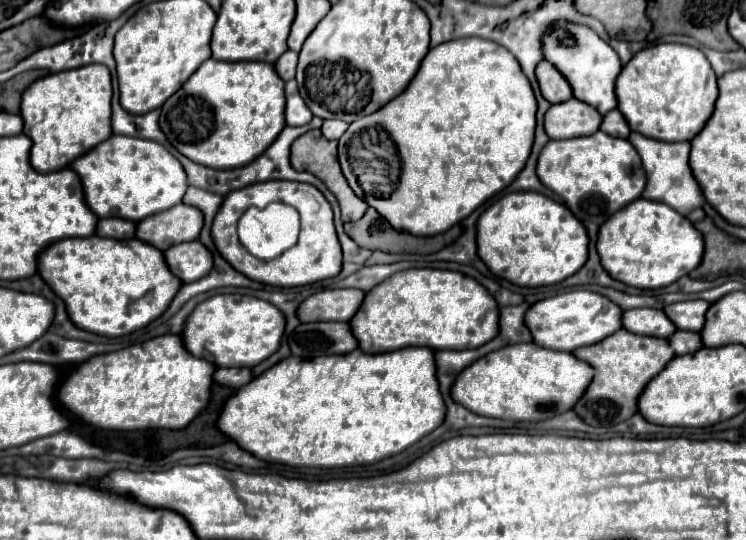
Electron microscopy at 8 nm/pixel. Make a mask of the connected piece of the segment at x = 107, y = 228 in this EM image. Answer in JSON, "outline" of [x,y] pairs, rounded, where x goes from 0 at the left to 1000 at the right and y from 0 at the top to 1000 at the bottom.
{"outline":[[[134,406],[129,435],[150,443],[177,443],[182,439],[182,413],[174,413],[169,406]]]}

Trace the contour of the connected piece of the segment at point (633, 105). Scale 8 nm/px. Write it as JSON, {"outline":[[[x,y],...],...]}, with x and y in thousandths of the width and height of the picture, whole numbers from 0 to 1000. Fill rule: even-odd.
{"outline":[[[887,80],[861,91],[834,128],[834,135],[826,146],[826,183],[828,206],[839,217],[847,243],[882,261],[928,261],[930,250],[941,243],[941,235],[957,206],[957,191],[962,183],[962,154],[949,109],[938,91],[912,80]]]}

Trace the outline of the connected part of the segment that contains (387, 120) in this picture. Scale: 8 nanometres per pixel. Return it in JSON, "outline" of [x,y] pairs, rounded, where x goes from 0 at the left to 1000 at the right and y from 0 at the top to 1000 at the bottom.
{"outline":[[[630,69],[579,87],[544,169],[504,209],[475,224],[461,250],[475,254],[493,235],[512,235],[523,250],[531,272],[536,272],[534,291],[539,317],[531,350],[520,365],[512,365],[504,361],[504,354],[485,350],[485,343],[472,324],[466,328],[472,335],[469,343],[496,383],[501,383],[515,406],[520,406],[528,424],[560,439],[595,431],[606,417],[625,406],[654,369],[676,354],[702,313],[716,265],[718,202],[721,194],[716,169],[705,139],[700,139],[697,117],[668,80]]]}

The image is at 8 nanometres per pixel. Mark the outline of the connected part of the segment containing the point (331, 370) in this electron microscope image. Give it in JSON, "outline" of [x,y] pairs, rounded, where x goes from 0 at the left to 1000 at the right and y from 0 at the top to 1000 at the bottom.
{"outline":[[[542,643],[539,650],[493,657],[477,646],[464,657],[437,657],[413,669],[391,657],[370,672],[300,746],[292,794],[322,820],[324,831],[359,857],[389,865],[469,865],[499,861],[539,839],[592,787],[592,761],[598,761],[598,746],[592,746],[587,702],[582,702],[582,650]]]}

